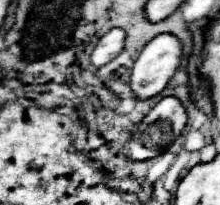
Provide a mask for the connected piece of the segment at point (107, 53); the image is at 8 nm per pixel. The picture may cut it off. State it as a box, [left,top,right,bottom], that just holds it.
[91,29,125,69]

